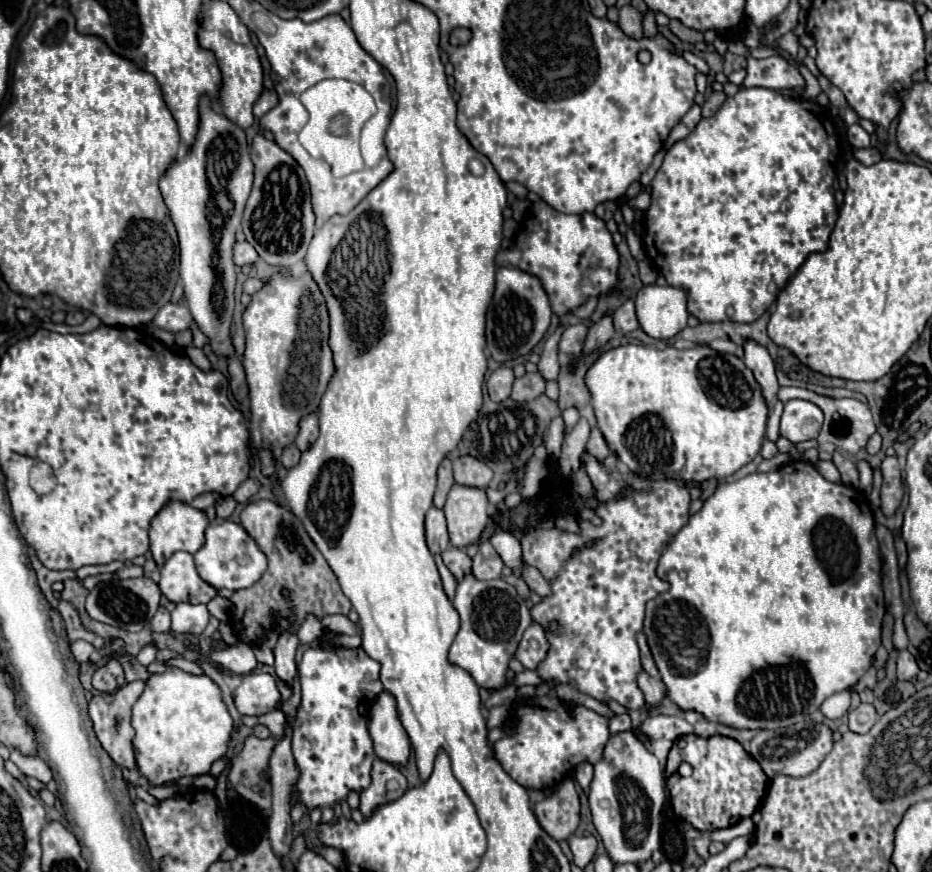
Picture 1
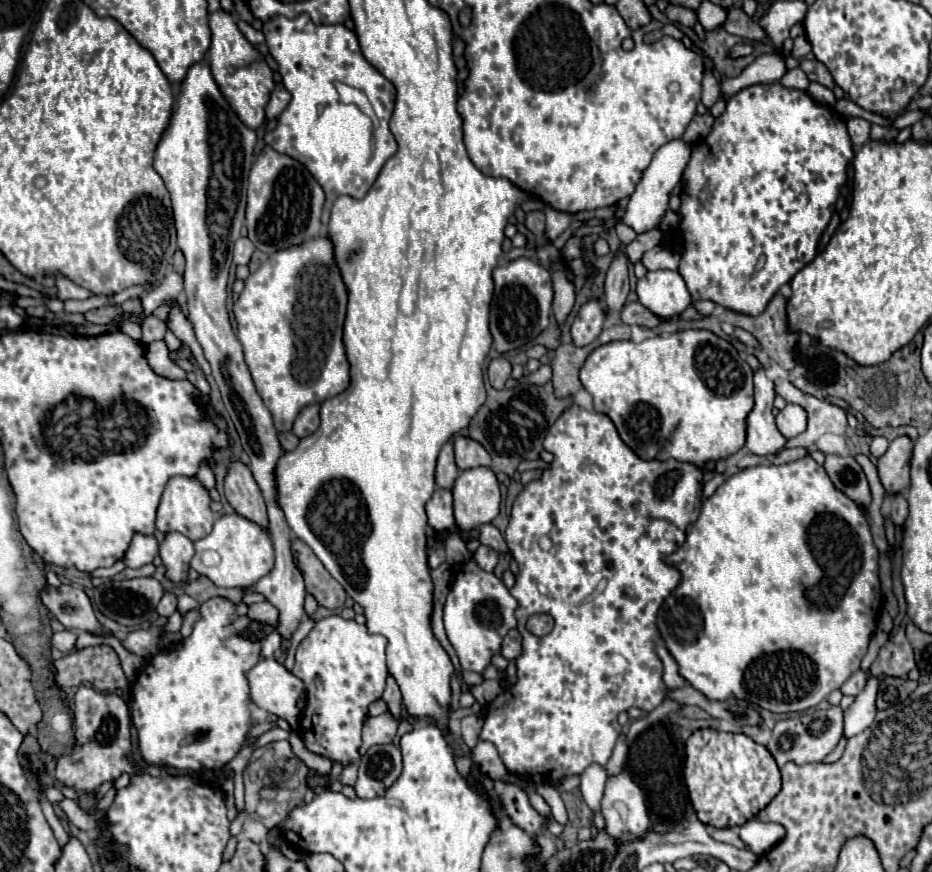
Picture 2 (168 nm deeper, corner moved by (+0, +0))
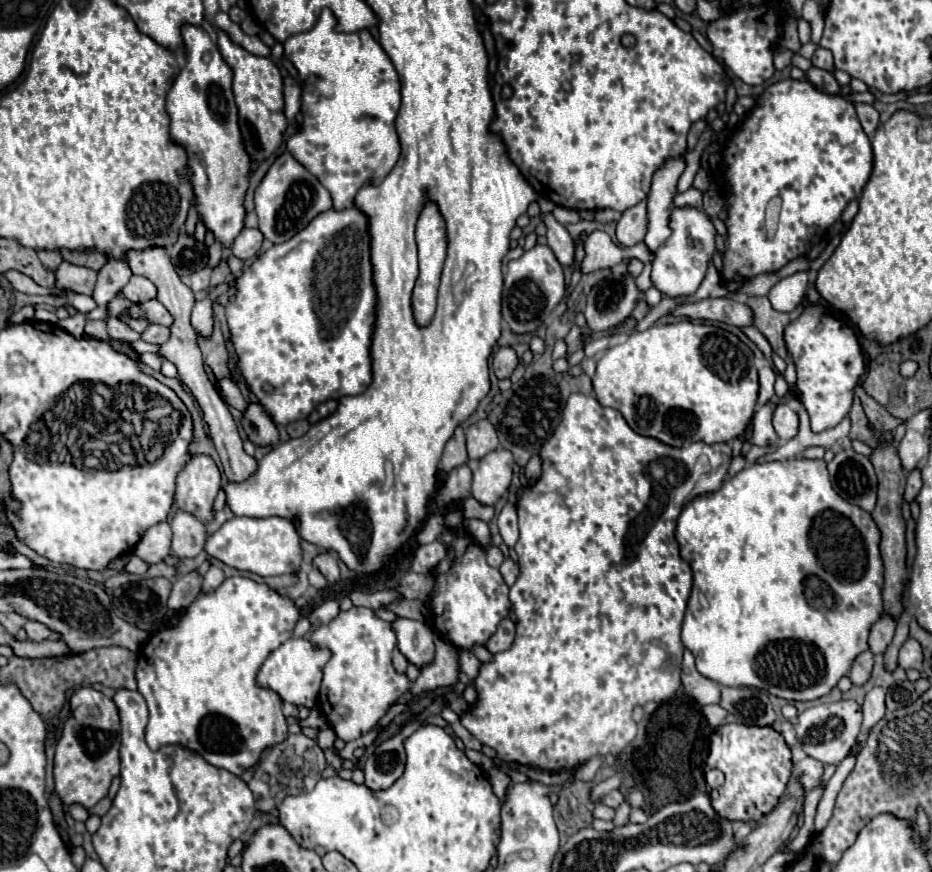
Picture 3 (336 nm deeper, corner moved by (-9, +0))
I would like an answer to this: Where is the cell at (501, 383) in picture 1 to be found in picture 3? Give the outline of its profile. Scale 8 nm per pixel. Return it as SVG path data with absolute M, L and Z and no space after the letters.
M501 347L493 357L493 371L497 379L509 379L517 365L519 365L519 359L511 347Z

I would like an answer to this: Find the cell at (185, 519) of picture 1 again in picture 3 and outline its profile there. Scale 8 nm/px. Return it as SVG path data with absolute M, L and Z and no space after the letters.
M195 455L187 467L177 475L175 505L181 511L195 515L201 523L209 525L215 519L213 501L221 487L219 469L211 457Z

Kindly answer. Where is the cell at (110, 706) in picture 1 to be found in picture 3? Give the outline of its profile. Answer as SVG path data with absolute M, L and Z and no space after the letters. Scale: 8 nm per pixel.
M81 687L71 697L71 717L67 719L55 749L55 789L65 805L81 803L91 809L109 791L111 779L121 771L121 717L115 701L93 687Z

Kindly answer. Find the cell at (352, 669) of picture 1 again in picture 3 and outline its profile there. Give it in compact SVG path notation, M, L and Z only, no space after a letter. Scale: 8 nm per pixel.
M351 607L339 613L331 623L313 629L309 641L317 649L331 651L331 659L323 667L319 709L345 743L377 727L389 707L409 689L407 675L399 675L391 665L391 653L397 645L391 623L377 619L367 607Z

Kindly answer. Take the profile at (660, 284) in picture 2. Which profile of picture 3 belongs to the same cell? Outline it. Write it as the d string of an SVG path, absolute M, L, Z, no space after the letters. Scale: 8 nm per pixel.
M673 209L671 229L671 239L667 239L667 243L657 249L651 281L665 297L689 297L701 285L707 265L715 253L715 227L709 215L699 209Z

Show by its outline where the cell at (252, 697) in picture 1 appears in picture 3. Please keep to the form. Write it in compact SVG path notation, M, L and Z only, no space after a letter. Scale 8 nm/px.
M291 637L279 649L275 649L257 673L257 685L275 691L285 703L313 709L317 705L317 693L321 685L321 671L329 661L331 653L325 649L313 649L307 639Z

